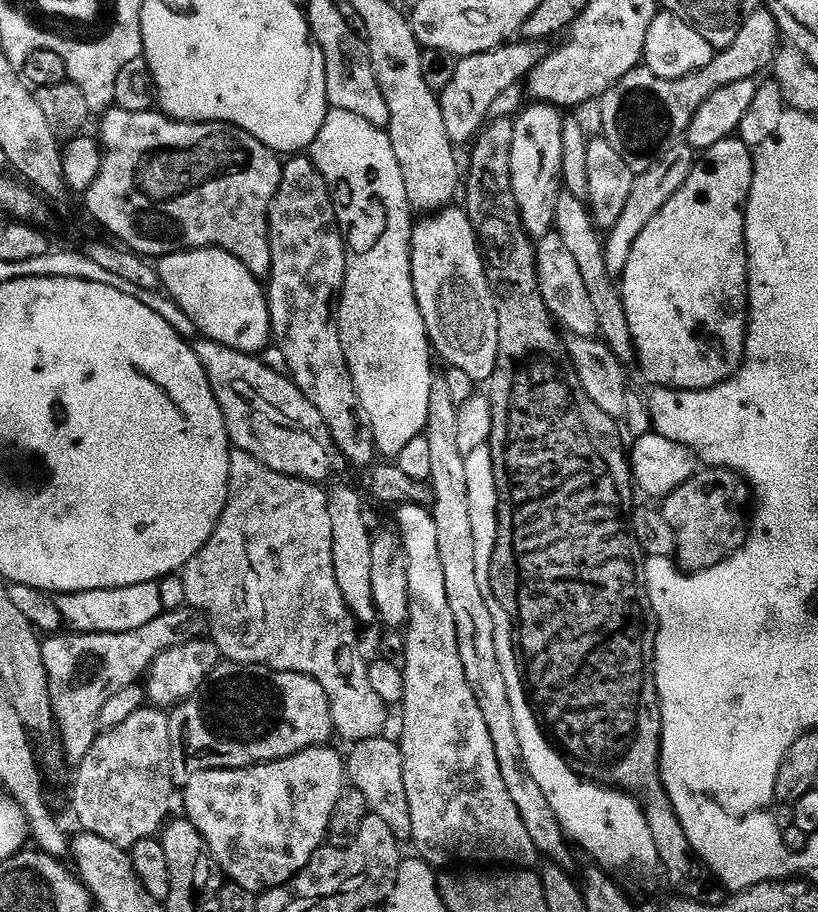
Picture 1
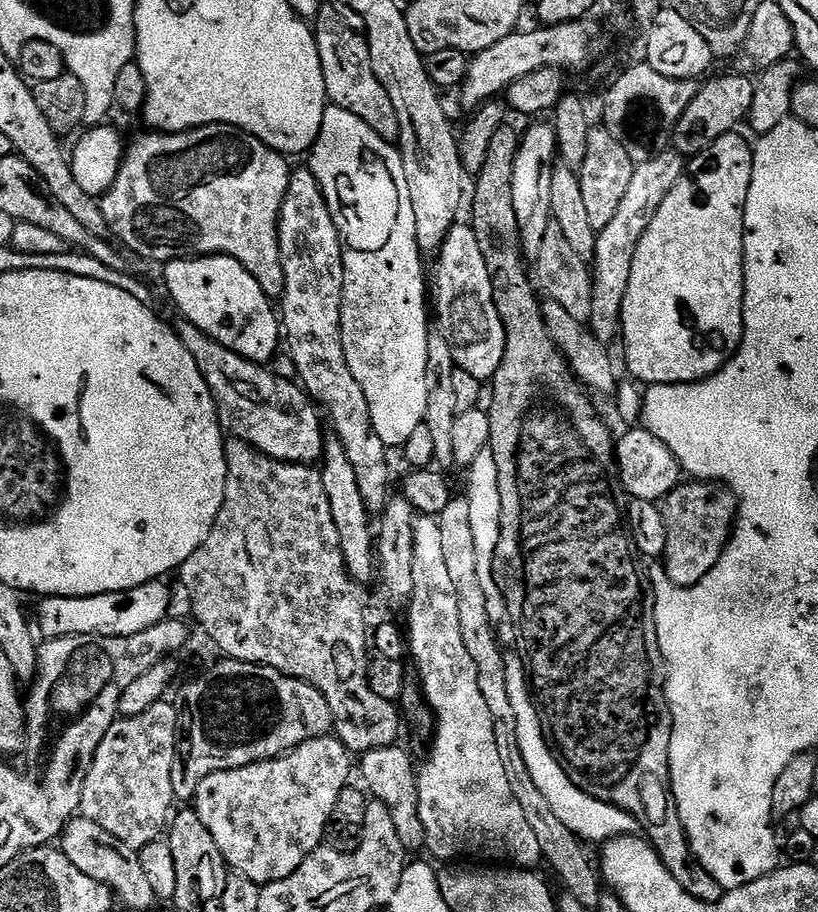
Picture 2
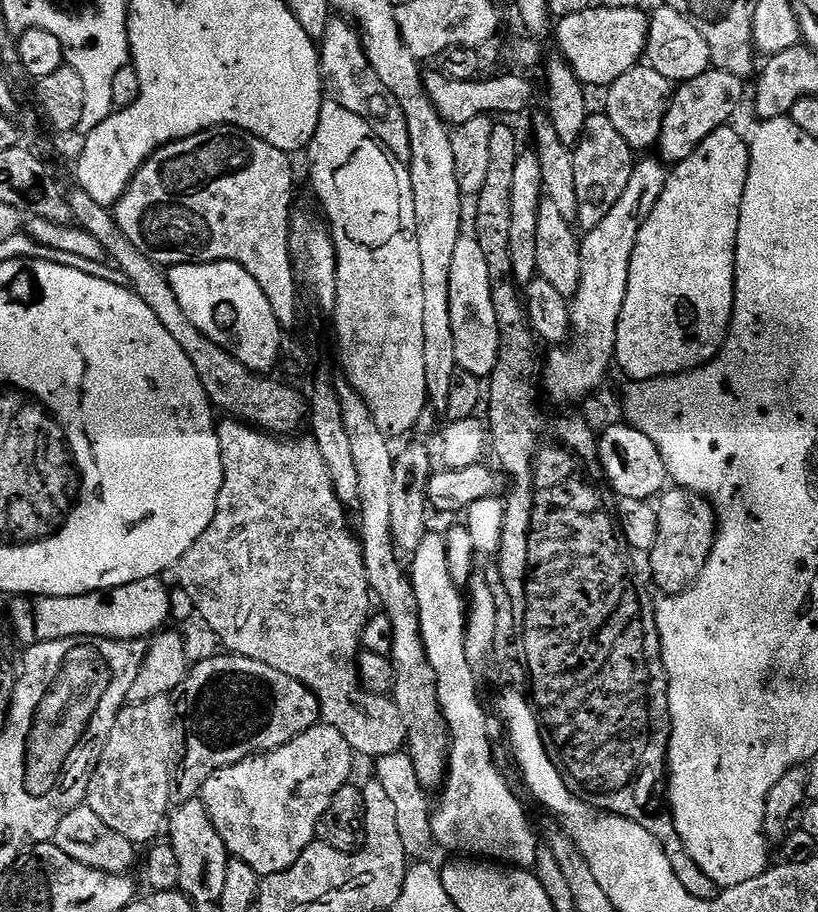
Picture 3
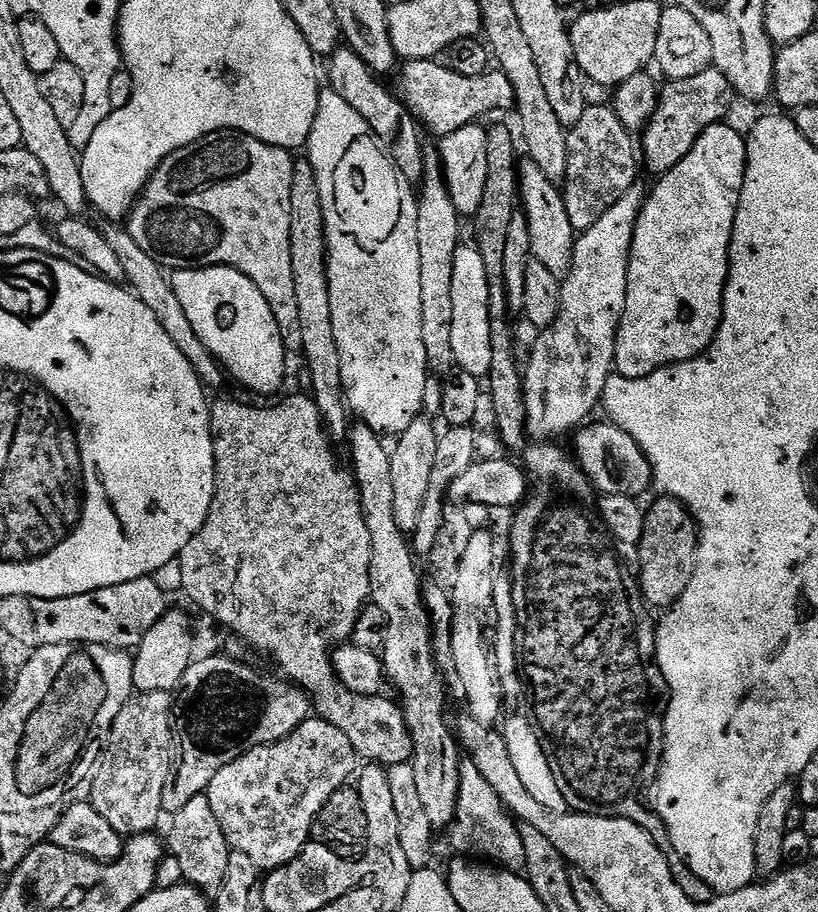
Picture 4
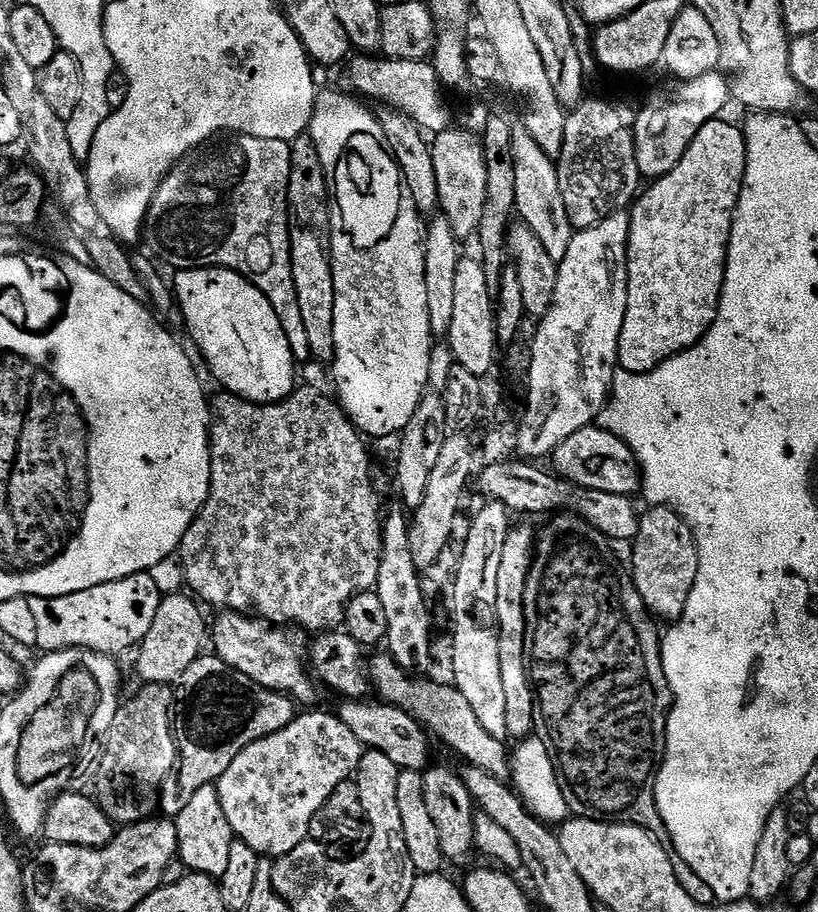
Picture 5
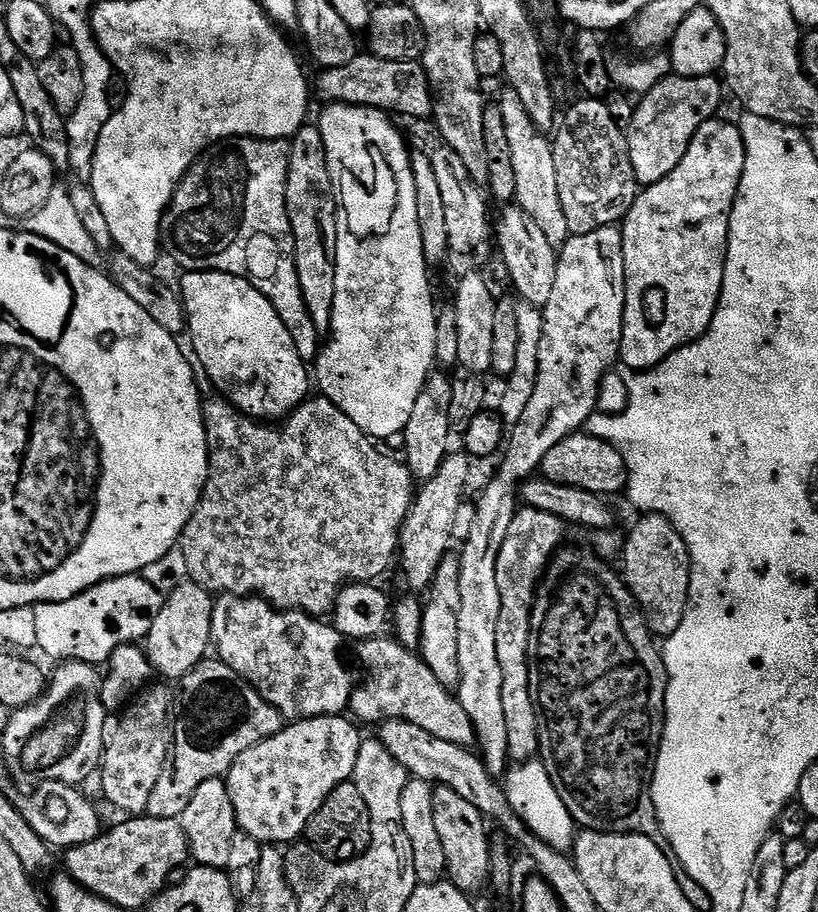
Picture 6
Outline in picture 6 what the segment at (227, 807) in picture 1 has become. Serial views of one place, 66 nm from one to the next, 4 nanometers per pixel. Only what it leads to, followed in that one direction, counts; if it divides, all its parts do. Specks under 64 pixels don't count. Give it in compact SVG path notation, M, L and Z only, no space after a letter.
M344 714L297 720L281 728L278 734L258 742L258 746L250 746L250 750L238 754L226 777L230 802L234 802L237 829L250 834L250 838L262 846L288 846L299 841L307 833L310 818L318 814L324 799L339 784L347 784L352 779L362 743L362 735L355 726Z

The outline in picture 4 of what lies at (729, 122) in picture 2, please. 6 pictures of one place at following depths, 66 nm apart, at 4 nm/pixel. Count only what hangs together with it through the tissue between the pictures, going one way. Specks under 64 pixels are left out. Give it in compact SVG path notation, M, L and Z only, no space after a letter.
M714 66L690 78L674 80L665 85L660 93L660 103L642 133L642 160L645 165L648 163L649 170L656 172L655 174L674 170L674 166L678 166L678 162L682 162L682 158L690 154L697 138L711 124L721 123L727 117L724 115L734 101L730 82Z

